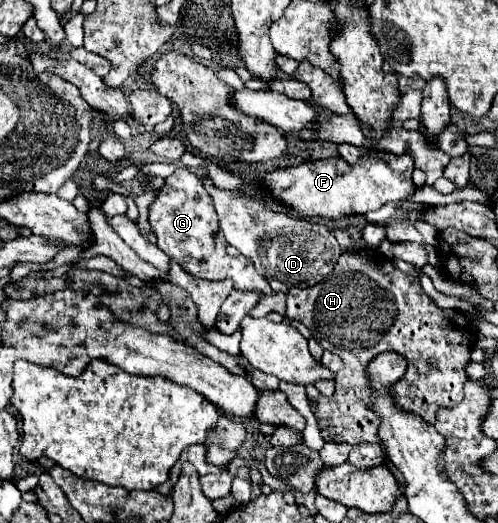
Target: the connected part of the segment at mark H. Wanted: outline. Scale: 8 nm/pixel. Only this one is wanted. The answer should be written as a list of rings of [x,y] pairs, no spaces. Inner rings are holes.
[[[372,249],[344,251],[338,263],[342,263],[342,271],[338,269],[338,275],[330,275],[328,279],[320,281],[316,287],[308,287],[308,289],[292,287],[286,299],[286,315],[308,325],[312,335],[316,335],[316,341],[320,343],[320,347],[336,353],[344,361],[344,367],[336,373],[334,395],[328,399],[320,395],[316,409],[312,405],[312,411],[320,423],[324,439],[336,441],[336,443],[350,443],[350,445],[380,443],[378,423],[382,419],[378,413],[370,409],[372,383],[368,381],[370,379],[368,363],[386,351],[396,351],[408,361],[408,369],[404,377],[390,387],[392,399],[400,409],[404,407],[404,411],[416,413],[424,421],[434,425],[434,415],[440,407],[452,407],[462,401],[462,385],[468,379],[466,365],[472,361],[470,359],[470,345],[472,345],[470,319],[462,311],[458,311],[458,319],[456,319],[454,309],[440,309],[438,305],[434,305],[434,301],[422,291],[420,281],[416,277],[396,269],[394,263],[388,263],[388,259],[384,259],[384,255],[380,255],[378,251],[372,251]],[[428,359],[436,359],[436,365],[432,367]]]

